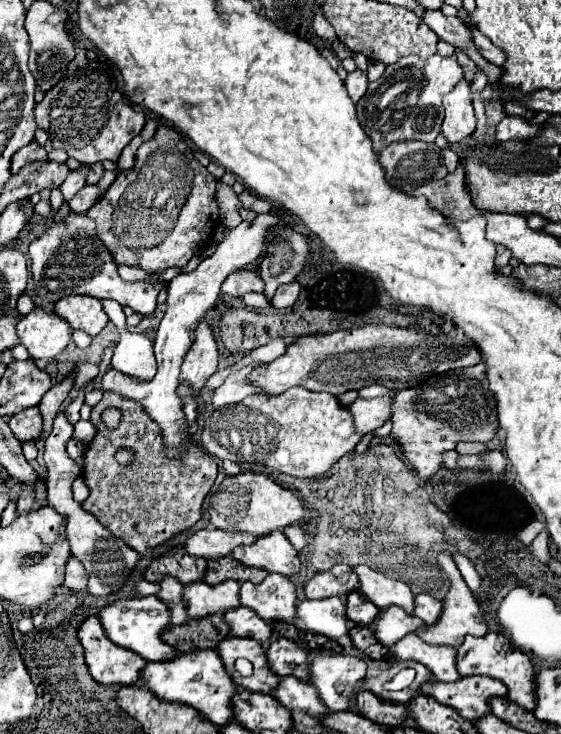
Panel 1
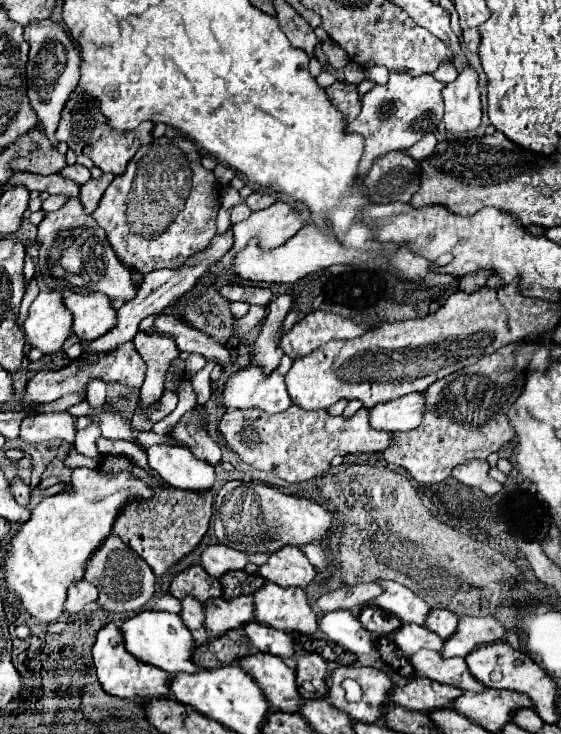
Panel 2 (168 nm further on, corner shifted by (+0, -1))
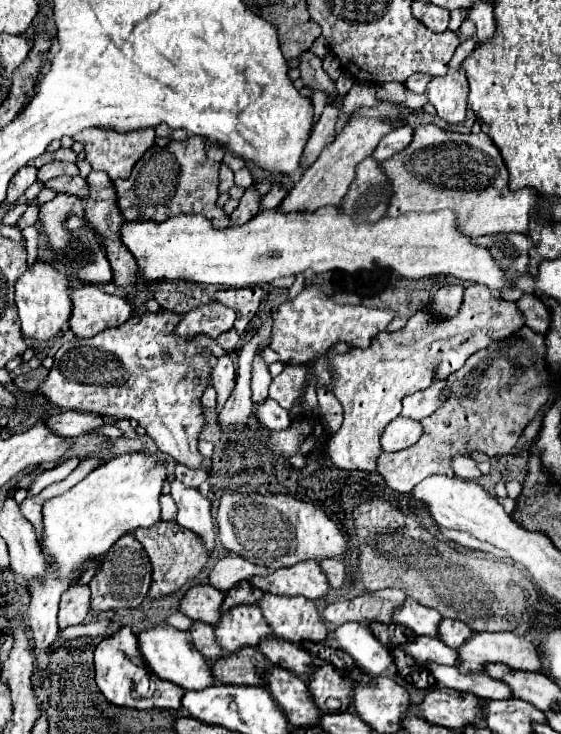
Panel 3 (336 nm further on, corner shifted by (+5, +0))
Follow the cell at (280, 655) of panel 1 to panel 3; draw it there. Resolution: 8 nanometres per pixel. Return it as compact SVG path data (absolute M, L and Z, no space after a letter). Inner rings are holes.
M323 665L311 673L307 687L321 713L339 713L349 707L353 685L341 671L333 671L333 665Z

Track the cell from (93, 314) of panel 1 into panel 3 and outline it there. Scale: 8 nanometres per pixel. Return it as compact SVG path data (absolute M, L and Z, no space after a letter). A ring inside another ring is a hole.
M83 285L83 287L75 289L71 293L71 301L73 301L73 313L69 319L69 327L77 337L95 337L97 333L101 333L105 329L119 327L121 323L125 323L131 317L131 305L123 297L107 295L97 285Z

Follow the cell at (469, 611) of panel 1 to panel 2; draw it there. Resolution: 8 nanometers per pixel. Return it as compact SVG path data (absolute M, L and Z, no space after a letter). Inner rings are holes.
M462 616L456 634L444 642L442 656L462 656L466 658L472 650L480 646L488 646L500 640L508 640L508 630L502 622L498 622L492 616L474 618L474 616Z

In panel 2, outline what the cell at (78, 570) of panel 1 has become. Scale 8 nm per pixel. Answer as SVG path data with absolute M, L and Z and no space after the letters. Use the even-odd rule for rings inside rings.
M80 580L80 582L76 582L76 584L72 584L72 586L68 588L66 612L70 612L70 614L78 614L78 612L84 610L86 604L96 602L96 598L98 598L98 590L96 590L90 582Z

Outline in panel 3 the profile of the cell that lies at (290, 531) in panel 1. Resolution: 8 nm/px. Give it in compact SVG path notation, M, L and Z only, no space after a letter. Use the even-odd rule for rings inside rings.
M321 559L317 563L323 569L323 573L327 575L331 587L341 587L343 585L347 573L345 573L345 565L339 559Z

